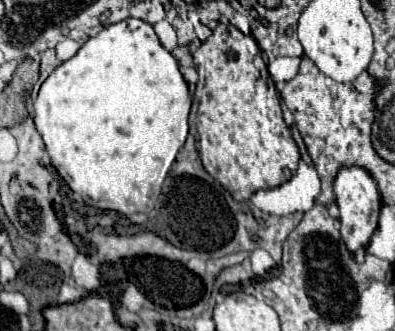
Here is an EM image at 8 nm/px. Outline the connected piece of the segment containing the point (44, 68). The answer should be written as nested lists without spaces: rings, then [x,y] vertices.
[[[46,50],[42,54],[42,60],[40,60],[40,82],[44,82],[48,78],[48,74],[60,64],[60,60],[56,58],[56,52],[54,50]]]

